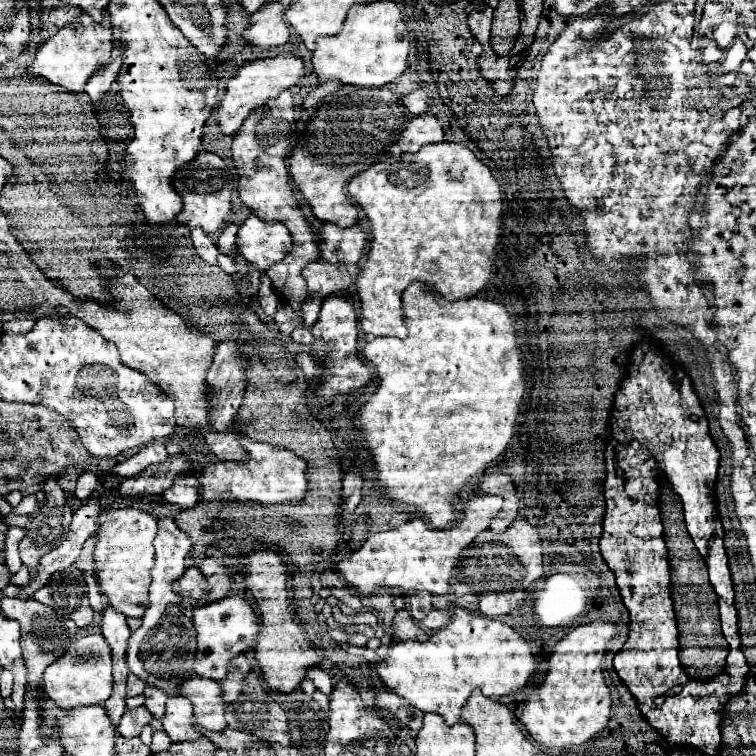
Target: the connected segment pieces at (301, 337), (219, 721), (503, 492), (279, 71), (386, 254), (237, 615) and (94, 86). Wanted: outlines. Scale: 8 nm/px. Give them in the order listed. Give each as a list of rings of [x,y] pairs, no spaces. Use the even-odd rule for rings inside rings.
[[[299,325],[299,327],[293,331],[291,337],[293,337],[295,343],[303,343],[303,345],[311,345],[311,343],[315,341],[315,337],[313,337],[309,325]]]
[[[191,677],[181,685],[179,695],[189,697],[191,703],[195,705],[197,725],[217,733],[221,733],[227,727],[227,721],[225,721],[227,703],[223,699],[223,691],[217,681]]]
[[[491,473],[491,475],[485,475],[483,481],[479,483],[481,491],[483,493],[491,493],[491,495],[501,495],[507,503],[507,509],[515,509],[519,505],[519,499],[517,499],[517,487],[515,483],[511,481],[509,475],[505,473]]]
[[[283,53],[277,57],[269,57],[269,59],[257,59],[257,61],[247,63],[245,67],[241,67],[237,71],[237,75],[229,81],[227,93],[217,111],[217,121],[223,129],[223,133],[227,133],[227,135],[235,133],[243,125],[243,119],[247,119],[251,115],[251,111],[263,107],[271,99],[271,95],[297,85],[303,77],[305,77],[305,65],[303,65],[303,59],[295,53]]]
[[[459,143],[425,145],[417,153],[405,153],[397,159],[375,163],[349,181],[349,193],[353,201],[365,209],[373,231],[371,251],[361,267],[361,277],[355,281],[361,299],[361,329],[365,333],[375,337],[407,335],[401,293],[413,281],[427,283],[437,293],[445,295],[445,299],[457,301],[475,297],[493,277],[501,239],[499,219],[503,213],[503,197],[491,169],[477,159],[469,147]]]
[[[241,595],[223,597],[219,601],[211,601],[201,607],[195,607],[193,623],[197,629],[197,653],[207,655],[211,652],[224,653],[224,663],[230,663],[232,659],[254,647],[255,639],[261,629],[259,615],[253,611],[251,603]]]
[[[115,45],[111,65],[109,65],[105,71],[95,73],[95,75],[89,79],[89,85],[85,85],[85,93],[87,93],[93,101],[103,99],[103,95],[111,89],[111,85],[113,85],[113,81],[115,81],[115,77],[117,77],[119,65],[121,65],[121,57],[119,57],[119,47]]]

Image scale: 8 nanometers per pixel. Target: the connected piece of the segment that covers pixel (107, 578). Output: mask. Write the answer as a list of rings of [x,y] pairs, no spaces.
[[[109,509],[97,519],[97,547],[95,547],[95,571],[101,593],[109,597],[113,609],[127,617],[143,617],[149,605],[151,569],[155,563],[153,539],[157,535],[157,517],[143,509]]]

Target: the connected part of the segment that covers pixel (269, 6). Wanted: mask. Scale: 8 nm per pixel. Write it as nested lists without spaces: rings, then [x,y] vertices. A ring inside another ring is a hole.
[[[281,1],[265,3],[251,15],[251,27],[243,33],[251,45],[279,47],[289,41],[289,25],[285,21],[285,5]]]

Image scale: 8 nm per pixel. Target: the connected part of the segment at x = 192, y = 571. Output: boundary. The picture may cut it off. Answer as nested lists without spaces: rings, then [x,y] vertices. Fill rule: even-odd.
[[[189,567],[187,573],[183,573],[179,585],[175,587],[177,591],[181,591],[183,595],[191,597],[191,599],[203,599],[209,595],[209,583],[207,577],[199,571],[199,567]]]

